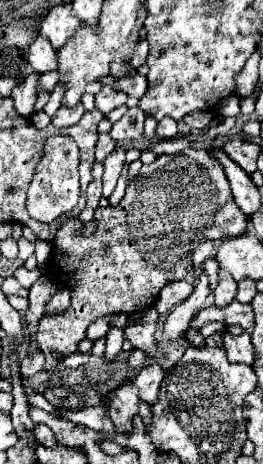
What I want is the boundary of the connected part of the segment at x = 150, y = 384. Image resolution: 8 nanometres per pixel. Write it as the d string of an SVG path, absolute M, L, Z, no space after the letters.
M152 362L144 368L138 370L136 374L136 386L138 386L138 398L148 402L148 404L154 404L158 400L158 392L160 392L160 382L164 378L164 370L160 364Z

